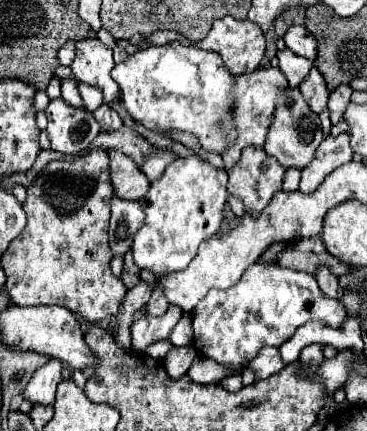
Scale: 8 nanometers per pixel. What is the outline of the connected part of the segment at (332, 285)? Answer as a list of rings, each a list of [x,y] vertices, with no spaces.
[[[319,269],[317,275],[315,275],[315,279],[317,279],[323,295],[327,295],[329,299],[339,299],[339,301],[343,299],[343,289],[341,289],[337,277],[333,277],[327,269]]]

